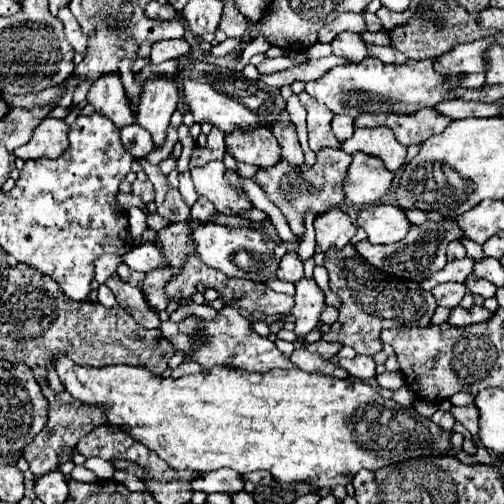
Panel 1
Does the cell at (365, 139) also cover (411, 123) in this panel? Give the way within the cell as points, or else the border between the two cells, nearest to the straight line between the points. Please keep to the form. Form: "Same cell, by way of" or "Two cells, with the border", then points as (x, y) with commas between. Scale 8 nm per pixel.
Two cells, with the border (355, 129), (372, 129), (379, 127), (387, 127), (387, 129), (392, 129), (394, 131), (395, 137), (403, 145), (407, 145)

